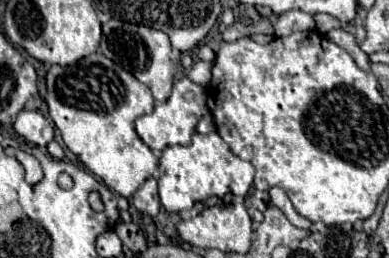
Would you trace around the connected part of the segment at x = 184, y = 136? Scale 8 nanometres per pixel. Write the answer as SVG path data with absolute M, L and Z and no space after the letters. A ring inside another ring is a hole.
M181 77L171 91L171 97L165 103L157 103L153 113L143 115L135 121L135 131L141 137L141 141L153 149L153 151L161 151L169 145L189 145L191 143L191 135L203 115L203 111L207 109L207 93L201 85L193 83L189 77Z

